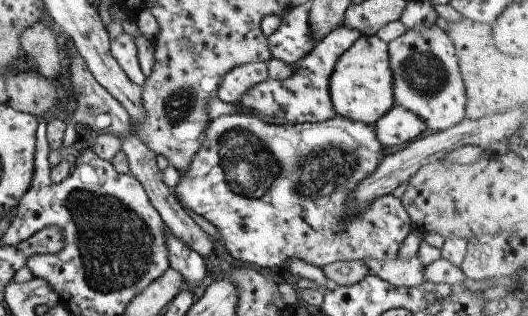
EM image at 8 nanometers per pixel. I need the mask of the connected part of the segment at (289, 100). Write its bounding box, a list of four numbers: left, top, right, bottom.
[234,27,359,123]

